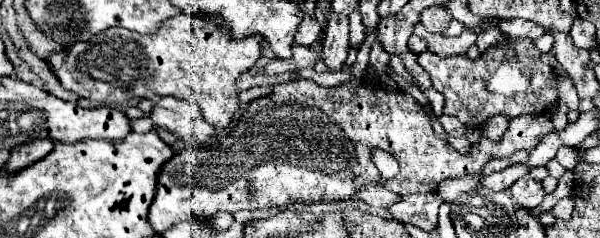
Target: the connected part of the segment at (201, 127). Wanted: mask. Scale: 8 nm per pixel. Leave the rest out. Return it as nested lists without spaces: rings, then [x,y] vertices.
[[[172,96],[158,98],[154,110],[150,112],[150,118],[154,126],[178,132],[186,142],[200,144],[214,134],[214,126],[208,126],[208,122],[204,122],[204,116],[200,114],[196,103],[176,100]]]

